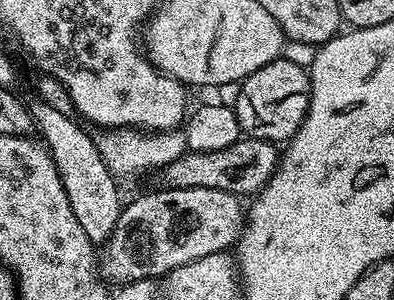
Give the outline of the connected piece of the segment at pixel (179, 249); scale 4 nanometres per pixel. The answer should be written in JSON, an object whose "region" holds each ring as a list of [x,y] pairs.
{"region":[[[160,187],[154,193],[147,193],[143,197],[137,197],[133,202],[126,204],[122,208],[121,214],[118,217],[118,223],[110,234],[108,241],[103,245],[103,250],[99,257],[99,273],[106,282],[124,283],[127,281],[138,281],[139,279],[147,279],[148,277],[154,279],[164,278],[171,271],[175,271],[175,267],[183,267],[187,263],[191,263],[195,259],[203,259],[203,255],[215,255],[216,253],[223,253],[232,250],[238,244],[239,238],[242,236],[243,230],[247,224],[247,209],[243,206],[242,198],[237,197],[234,193],[227,191],[215,191],[211,187],[187,187],[186,189],[171,189],[168,187]]]}

